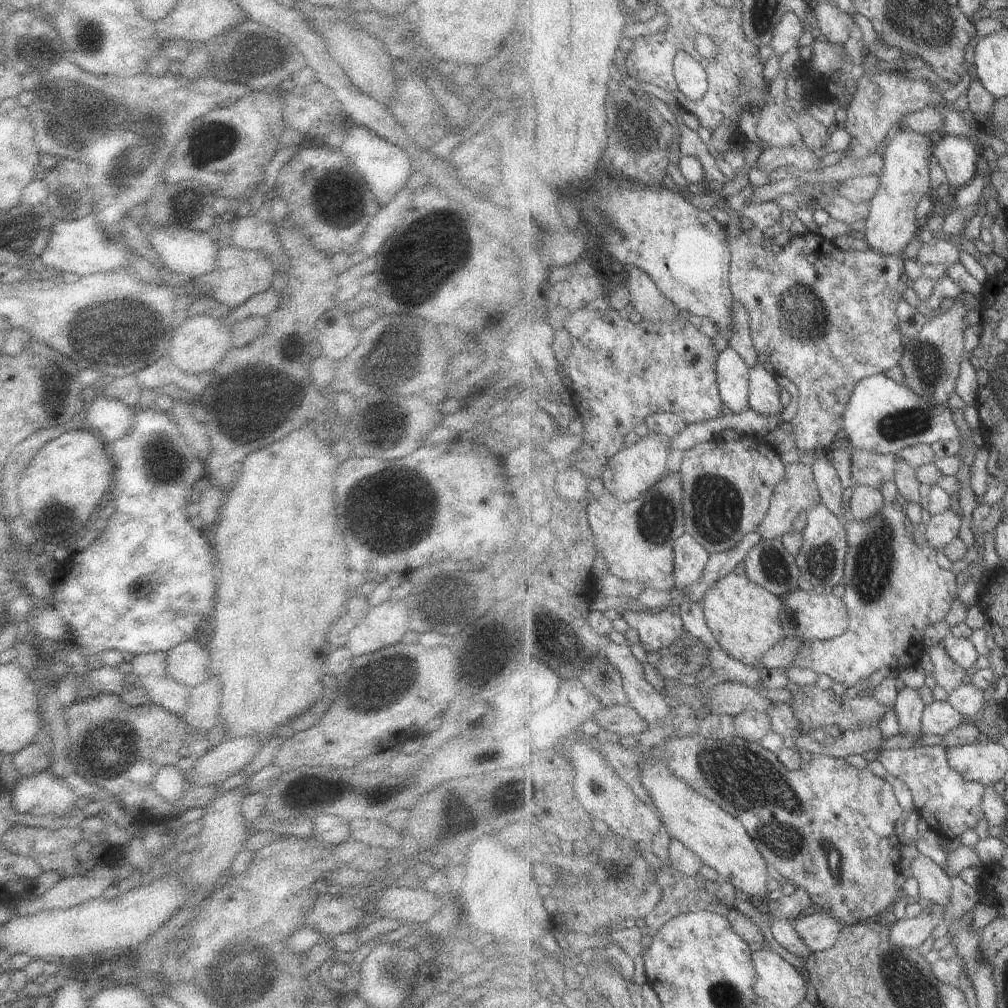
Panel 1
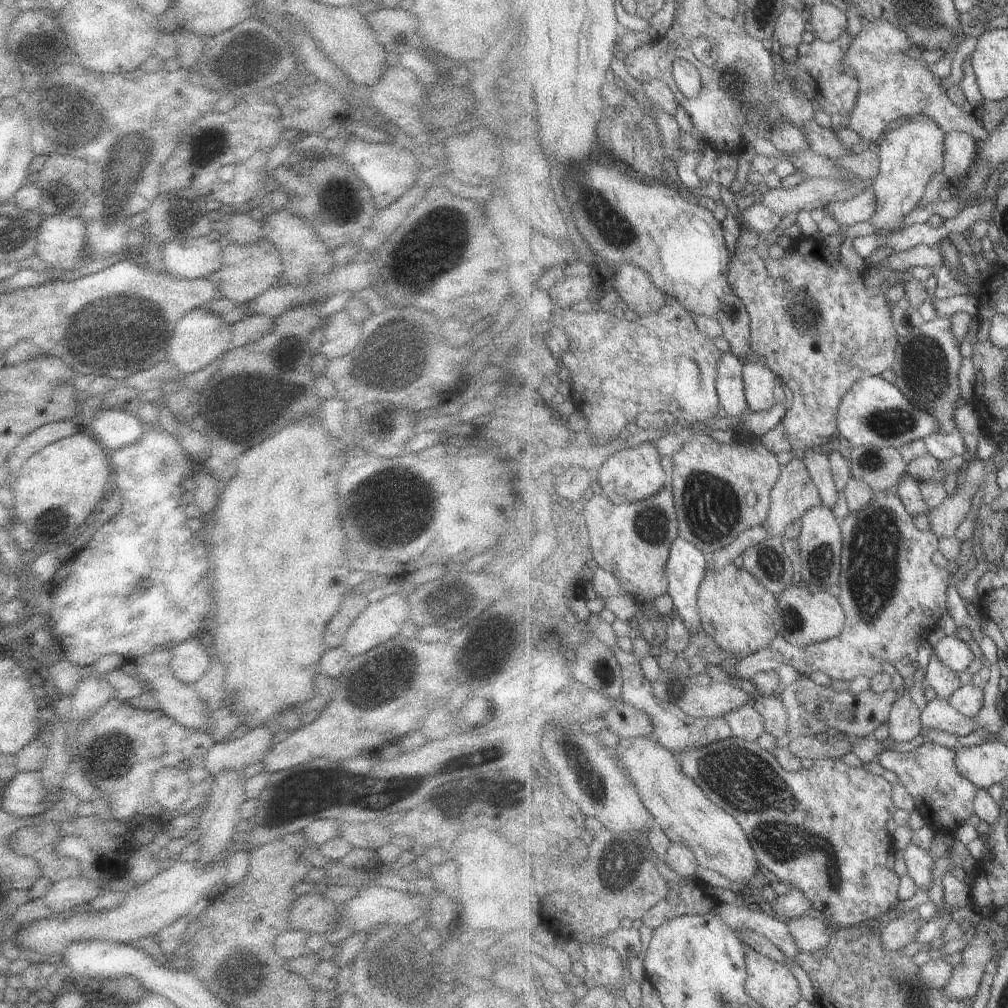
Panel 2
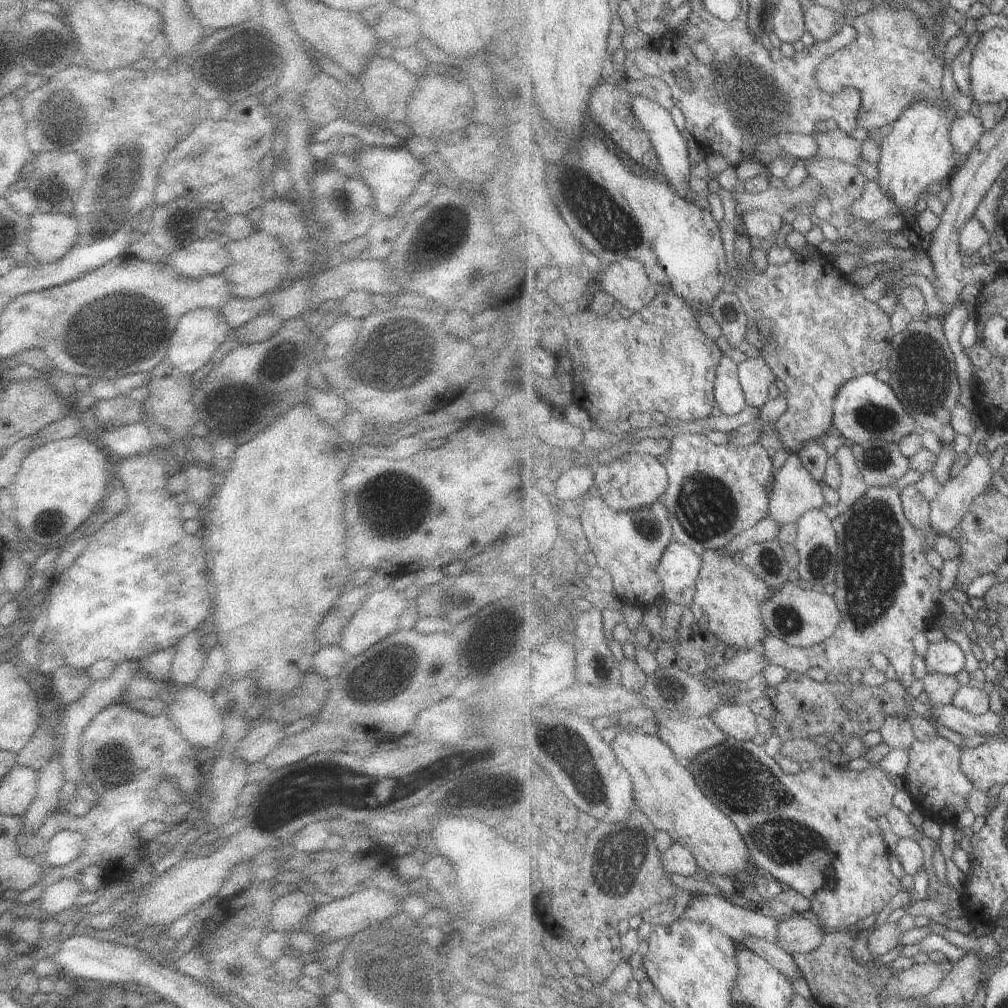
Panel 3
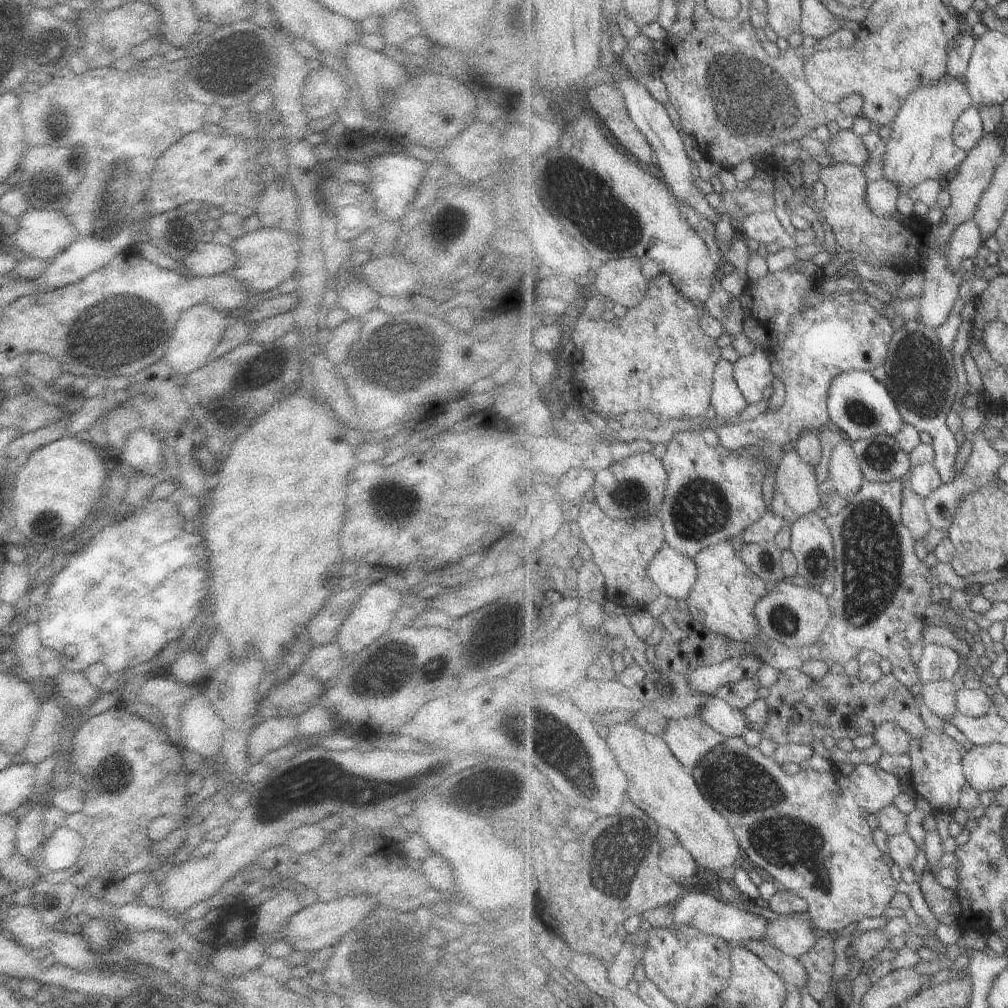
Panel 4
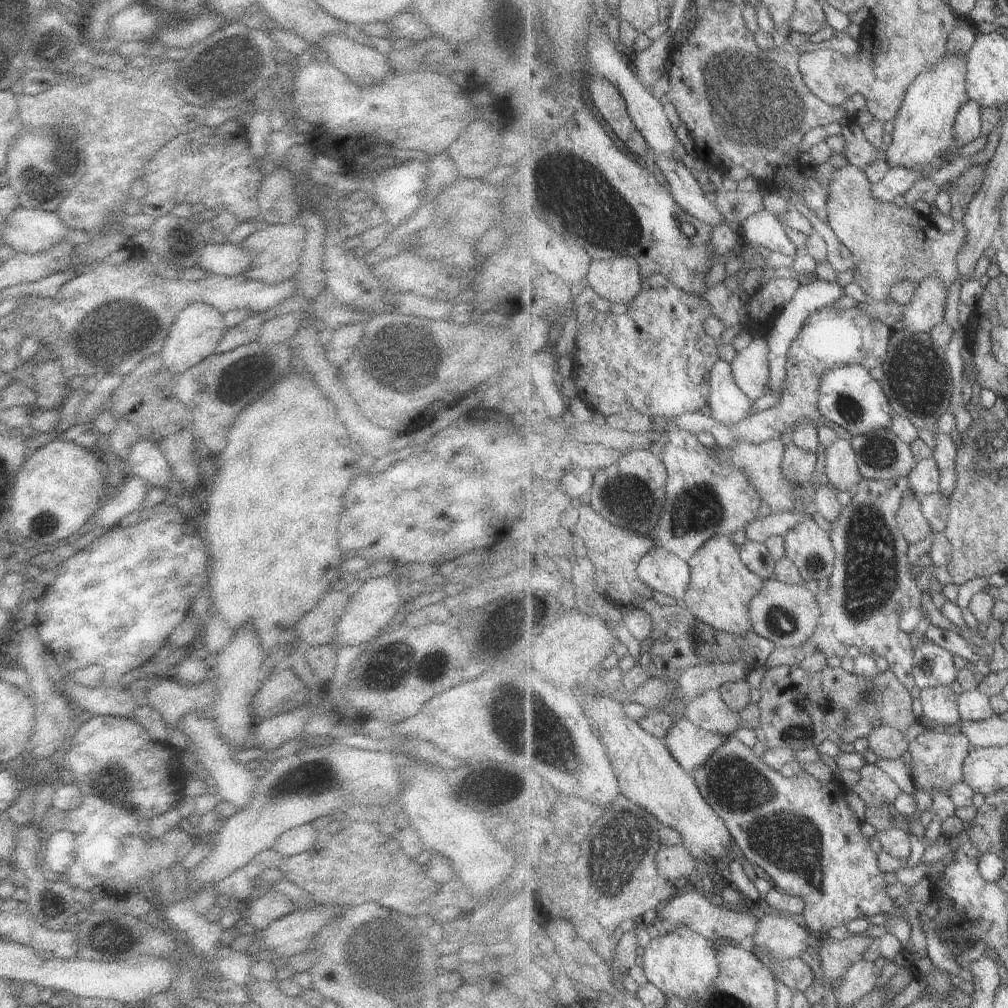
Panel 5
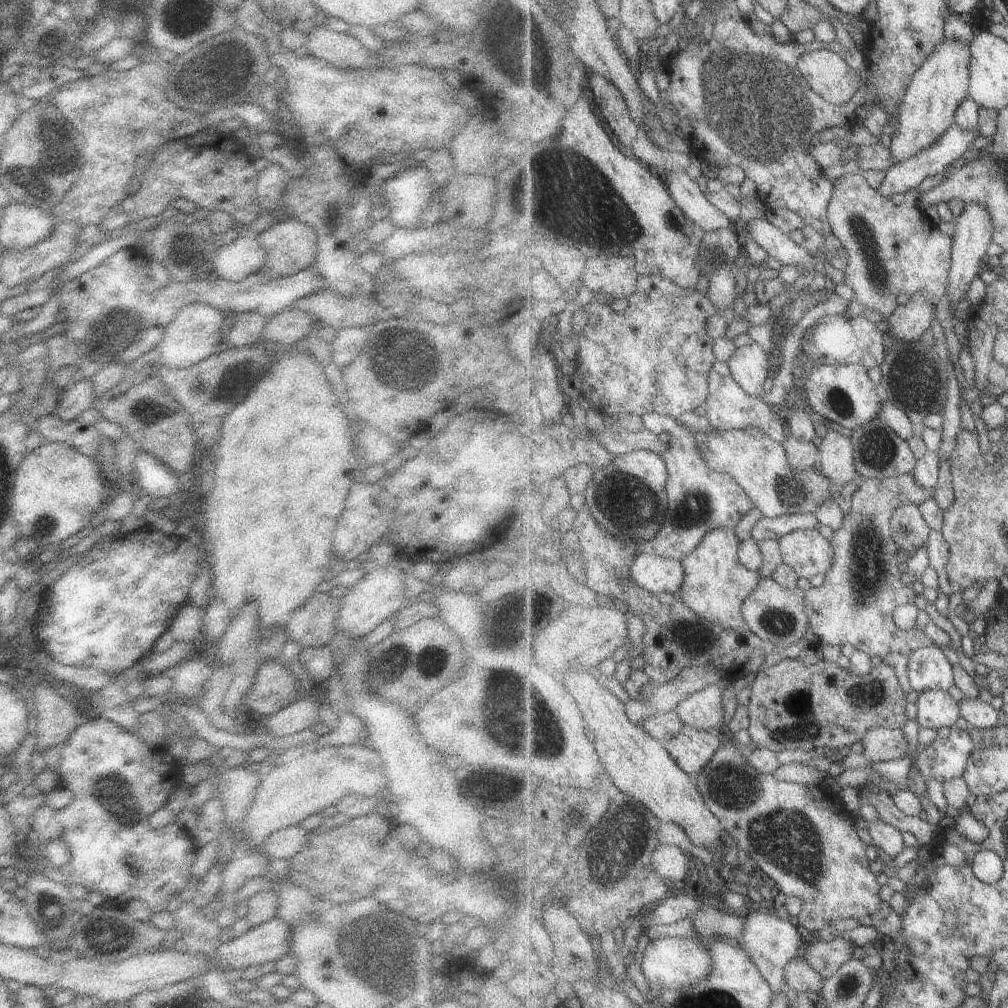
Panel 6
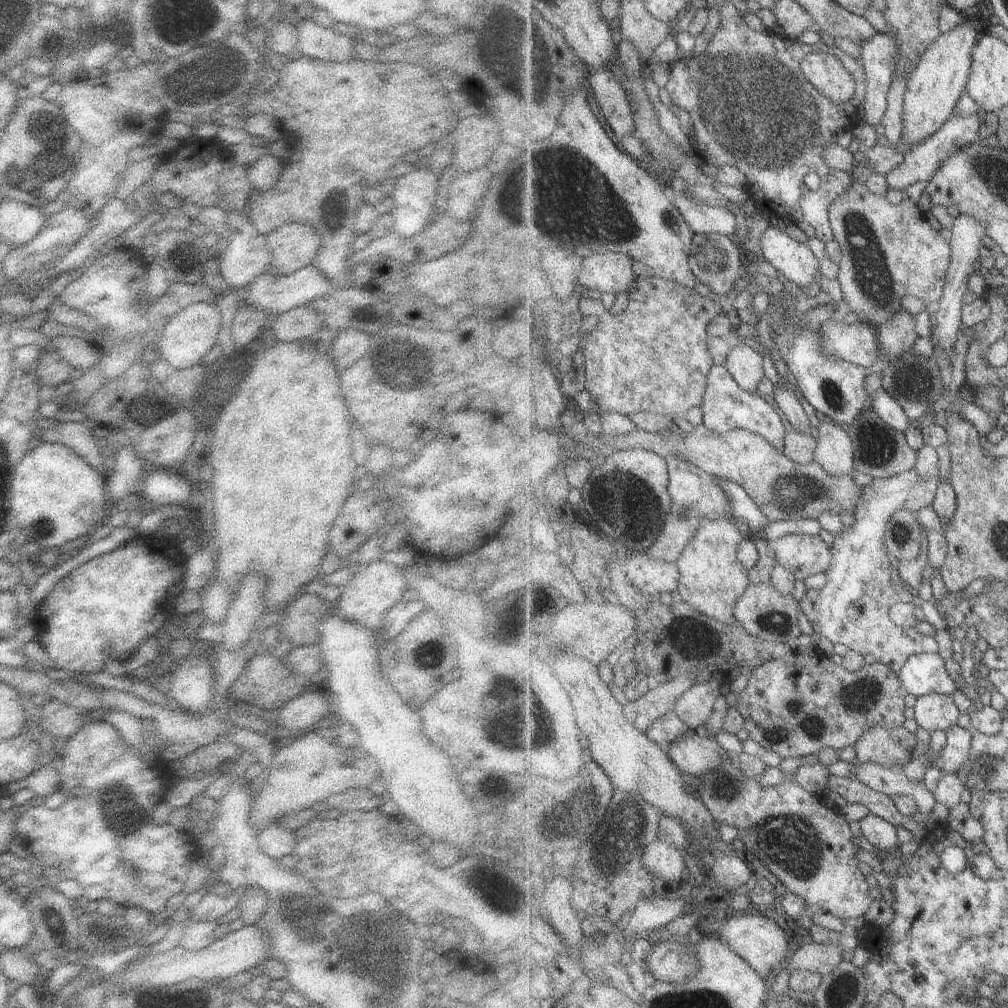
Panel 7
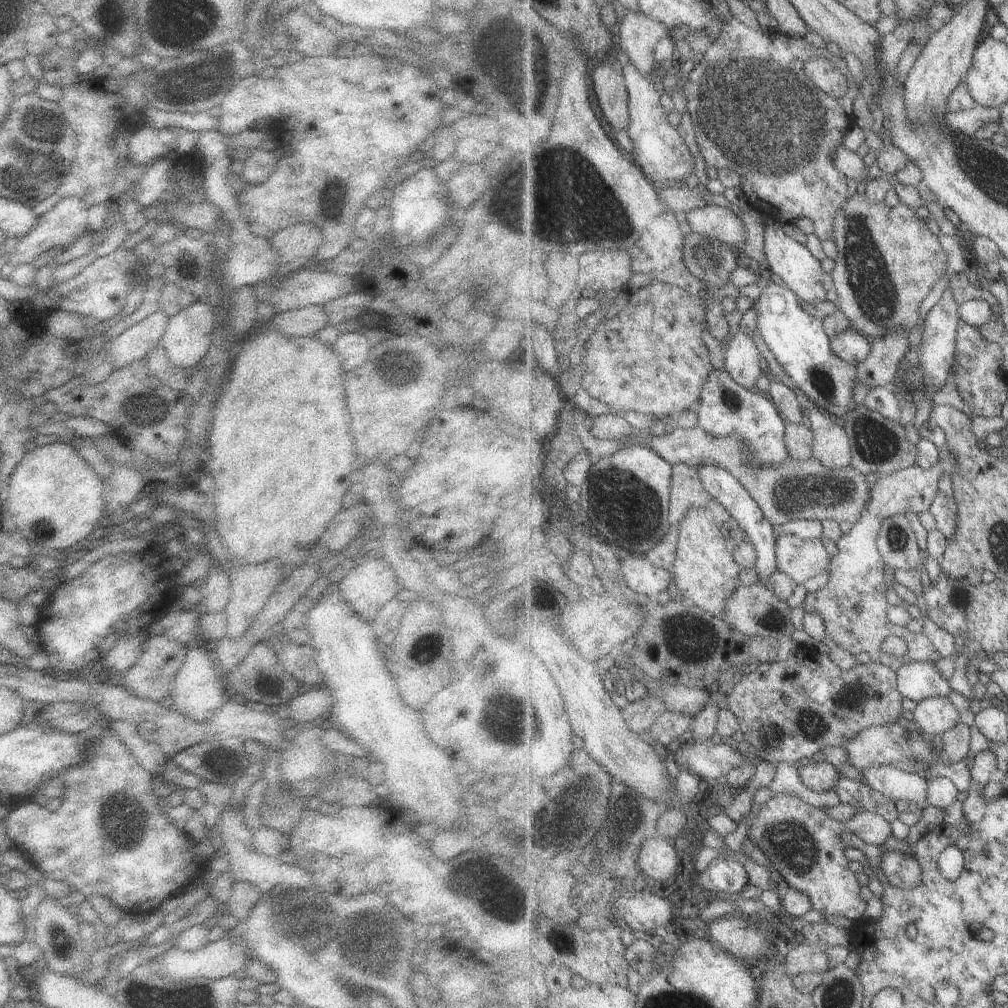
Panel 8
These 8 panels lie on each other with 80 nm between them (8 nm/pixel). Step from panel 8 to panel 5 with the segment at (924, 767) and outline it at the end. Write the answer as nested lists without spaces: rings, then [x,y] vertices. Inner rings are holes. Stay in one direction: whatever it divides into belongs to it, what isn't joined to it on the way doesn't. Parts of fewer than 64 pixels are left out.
[[[881,725],[867,737],[870,749],[878,758],[898,759],[910,750],[910,742],[905,739],[903,733],[891,725]]]

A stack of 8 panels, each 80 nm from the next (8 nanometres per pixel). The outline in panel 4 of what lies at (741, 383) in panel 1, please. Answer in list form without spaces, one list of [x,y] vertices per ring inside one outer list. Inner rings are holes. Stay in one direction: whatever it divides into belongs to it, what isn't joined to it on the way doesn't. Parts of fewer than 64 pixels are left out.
[[[721,359],[714,372],[712,406],[716,416],[731,422],[749,406],[734,377],[734,363]]]

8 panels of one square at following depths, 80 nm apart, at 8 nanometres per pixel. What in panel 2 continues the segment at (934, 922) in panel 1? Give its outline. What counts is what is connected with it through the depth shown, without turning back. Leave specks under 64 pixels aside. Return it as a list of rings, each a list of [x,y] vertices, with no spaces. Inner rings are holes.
[[[899,916],[892,921],[882,921],[880,923],[880,940],[884,947],[890,951],[899,951],[903,946],[915,942],[917,932],[921,930],[921,926],[927,924],[929,921],[919,918],[918,921],[908,916]]]

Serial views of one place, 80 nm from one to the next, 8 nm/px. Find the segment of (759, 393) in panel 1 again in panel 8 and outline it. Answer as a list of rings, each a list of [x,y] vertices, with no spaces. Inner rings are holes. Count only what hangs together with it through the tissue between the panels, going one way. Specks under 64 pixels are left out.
[[[755,304],[742,316],[741,324],[734,336],[726,340],[724,369],[741,386],[755,388],[757,380],[765,376],[761,371],[761,357],[757,340],[751,338],[758,325],[758,310]]]

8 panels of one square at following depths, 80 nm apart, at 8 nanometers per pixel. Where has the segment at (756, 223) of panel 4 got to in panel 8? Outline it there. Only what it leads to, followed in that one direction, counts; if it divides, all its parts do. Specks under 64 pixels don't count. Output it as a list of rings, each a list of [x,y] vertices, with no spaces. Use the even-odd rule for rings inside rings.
[[[772,217],[766,226],[765,253],[768,271],[773,272],[783,284],[797,294],[805,308],[812,309],[818,302],[836,303],[837,290],[830,274],[821,268],[821,262],[809,252],[807,246],[789,238],[783,231],[782,221]]]

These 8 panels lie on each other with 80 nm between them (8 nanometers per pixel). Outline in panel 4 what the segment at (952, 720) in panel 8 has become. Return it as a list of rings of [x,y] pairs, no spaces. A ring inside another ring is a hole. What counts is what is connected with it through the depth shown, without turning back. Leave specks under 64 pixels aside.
[[[952,679],[926,682],[921,689],[921,703],[925,704],[933,714],[946,720],[956,710],[958,689]]]

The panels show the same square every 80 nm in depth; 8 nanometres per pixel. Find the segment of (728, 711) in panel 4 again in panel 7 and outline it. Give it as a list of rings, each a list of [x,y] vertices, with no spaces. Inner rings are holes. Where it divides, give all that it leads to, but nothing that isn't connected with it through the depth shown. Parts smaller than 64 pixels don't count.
[[[705,681],[689,688],[675,704],[674,712],[689,724],[692,730],[700,729],[711,718],[715,700],[724,694],[721,682]]]

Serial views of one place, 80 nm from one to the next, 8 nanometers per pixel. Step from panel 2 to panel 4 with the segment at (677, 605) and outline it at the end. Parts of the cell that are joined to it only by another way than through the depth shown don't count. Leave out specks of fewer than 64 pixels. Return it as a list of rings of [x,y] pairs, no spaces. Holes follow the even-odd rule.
[[[665,544],[649,563],[648,575],[674,604],[683,606],[697,582],[698,566],[695,559]]]

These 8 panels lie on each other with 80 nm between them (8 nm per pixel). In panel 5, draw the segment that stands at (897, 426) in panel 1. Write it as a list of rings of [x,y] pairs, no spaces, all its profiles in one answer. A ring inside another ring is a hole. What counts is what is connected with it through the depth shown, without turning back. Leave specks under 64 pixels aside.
[[[847,365],[827,371],[822,377],[818,403],[824,420],[845,428],[853,438],[872,430],[891,429],[894,420],[894,408],[883,385],[869,374],[868,368],[861,365]]]

